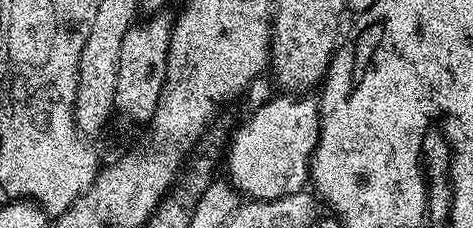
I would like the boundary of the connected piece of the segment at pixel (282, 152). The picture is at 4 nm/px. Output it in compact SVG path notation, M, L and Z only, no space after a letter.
M278 95L267 105L262 105L238 130L230 141L230 154L226 157L226 165L230 168L228 180L239 194L255 201L275 201L281 197L291 197L294 193L303 192L307 188L310 175L310 156L318 146L320 118L318 101L310 95Z

